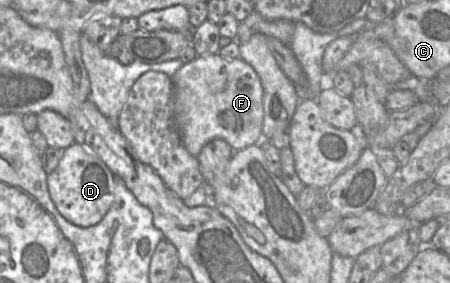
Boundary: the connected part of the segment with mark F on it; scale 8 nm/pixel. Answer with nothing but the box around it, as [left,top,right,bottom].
[171,53,264,157]

